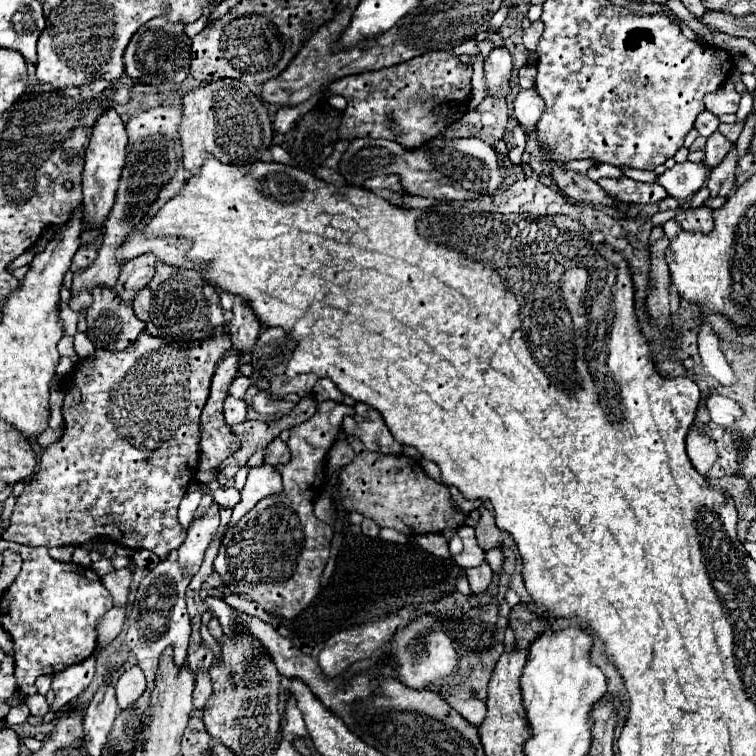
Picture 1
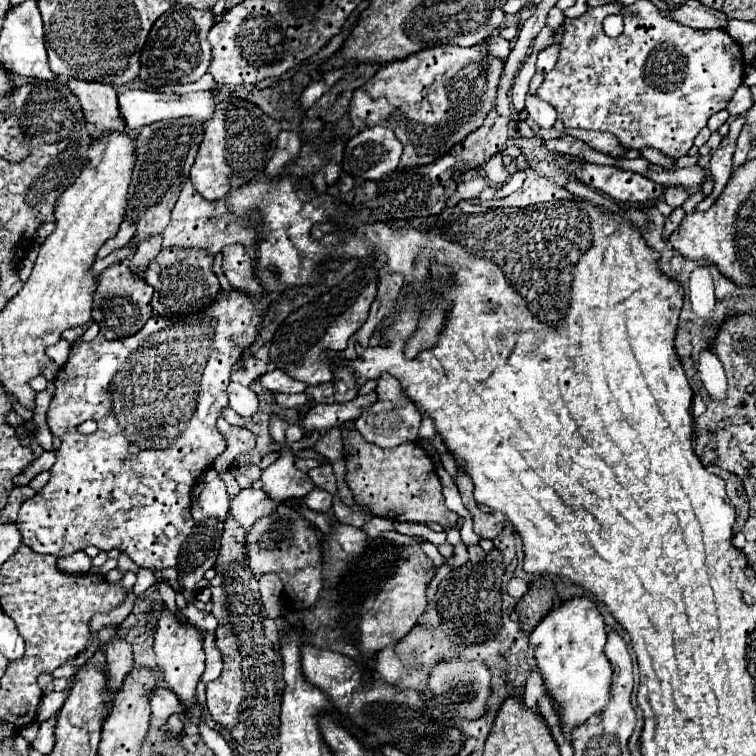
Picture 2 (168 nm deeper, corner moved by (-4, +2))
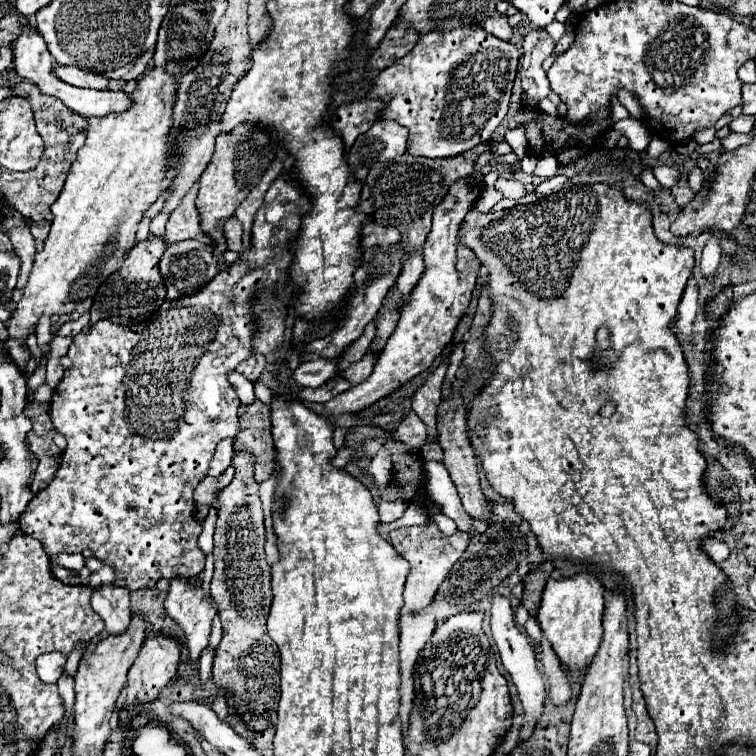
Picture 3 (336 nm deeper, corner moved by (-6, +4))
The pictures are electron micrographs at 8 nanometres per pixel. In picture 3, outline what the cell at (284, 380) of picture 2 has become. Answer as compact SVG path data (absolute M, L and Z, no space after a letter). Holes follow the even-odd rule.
M310 360L310 362L302 362L298 368L292 370L290 380L292 384L300 386L300 388L318 388L322 386L328 378L332 378L336 372L336 360Z

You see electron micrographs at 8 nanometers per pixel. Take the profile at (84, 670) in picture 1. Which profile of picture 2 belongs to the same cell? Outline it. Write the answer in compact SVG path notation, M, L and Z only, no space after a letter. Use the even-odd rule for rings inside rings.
M68 688L64 692L50 692L50 694L46 694L44 700L40 702L40 708L38 708L38 722L44 722L52 714L56 714L58 708L62 706L62 702L66 700L66 694L68 694Z

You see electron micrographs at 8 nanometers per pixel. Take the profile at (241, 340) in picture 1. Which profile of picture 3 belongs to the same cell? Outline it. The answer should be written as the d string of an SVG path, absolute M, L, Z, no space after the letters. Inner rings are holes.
M234 216L230 220L226 220L224 236L228 242L228 250L234 250L234 252L242 250L242 224L238 220L234 220Z

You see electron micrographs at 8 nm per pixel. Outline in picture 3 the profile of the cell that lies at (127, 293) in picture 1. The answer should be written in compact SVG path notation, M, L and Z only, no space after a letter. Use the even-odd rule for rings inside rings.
M158 214L158 216L150 222L150 236L164 238L164 224L166 224L166 220L168 220L166 214Z

